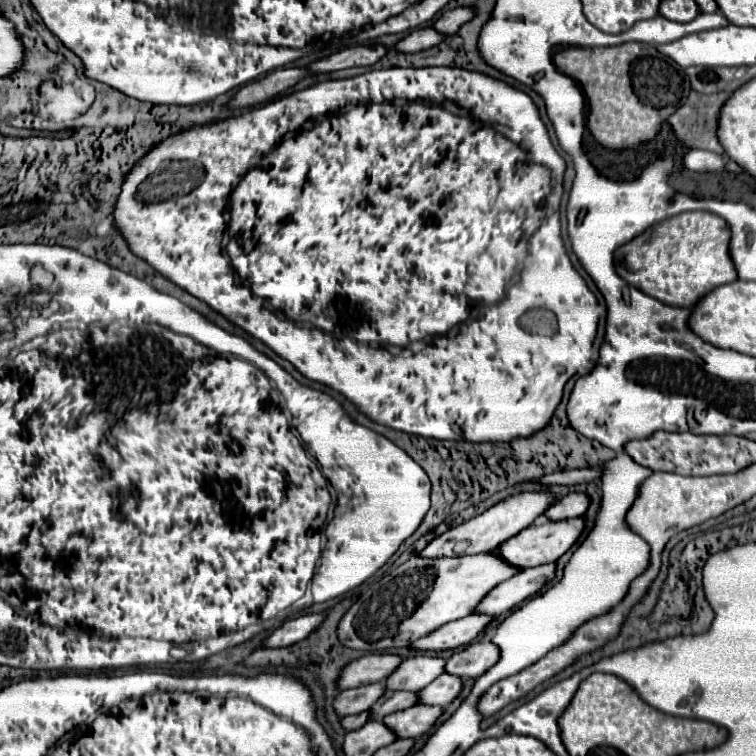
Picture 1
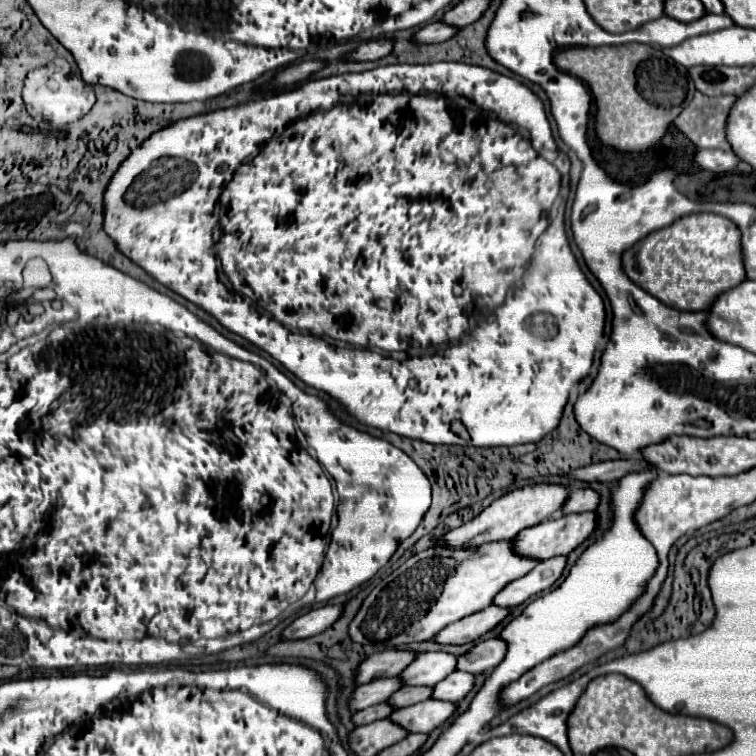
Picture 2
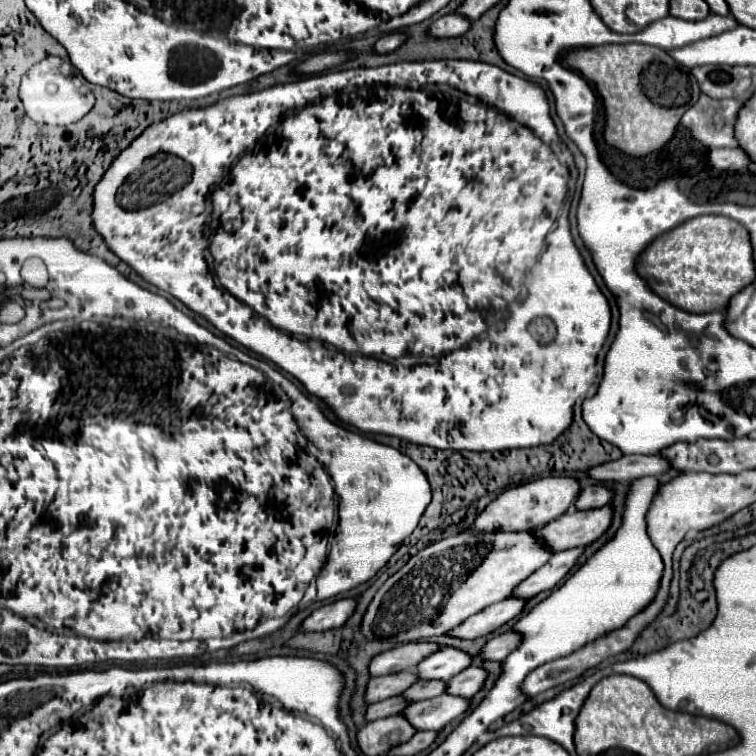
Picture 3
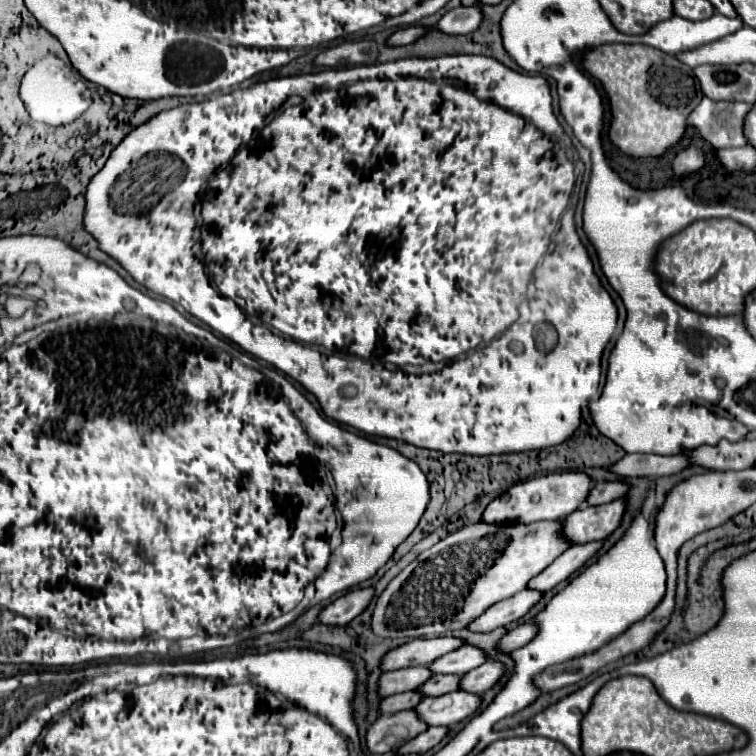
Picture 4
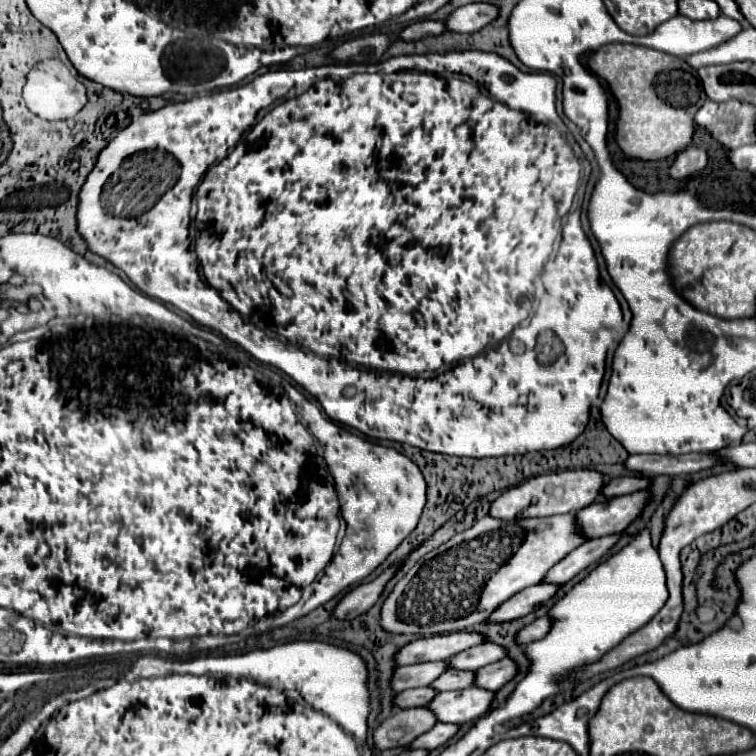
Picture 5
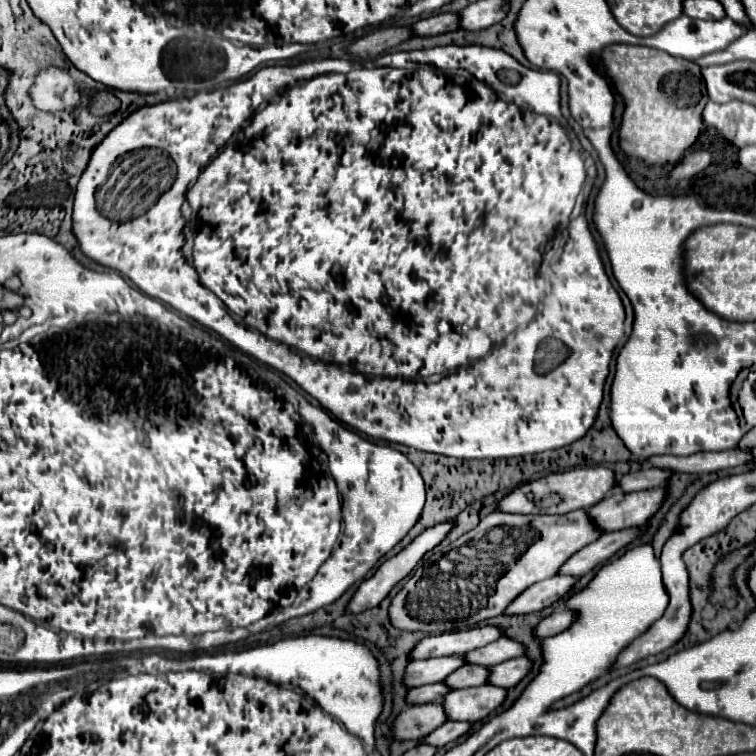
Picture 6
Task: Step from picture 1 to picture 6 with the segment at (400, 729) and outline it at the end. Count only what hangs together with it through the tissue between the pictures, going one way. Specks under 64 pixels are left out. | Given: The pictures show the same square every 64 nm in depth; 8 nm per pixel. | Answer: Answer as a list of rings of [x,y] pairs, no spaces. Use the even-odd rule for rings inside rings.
[[[482,684],[474,688],[462,688],[448,692],[442,700],[448,720],[480,722],[486,720],[496,708],[504,704],[508,696],[506,688],[496,688],[494,684]]]

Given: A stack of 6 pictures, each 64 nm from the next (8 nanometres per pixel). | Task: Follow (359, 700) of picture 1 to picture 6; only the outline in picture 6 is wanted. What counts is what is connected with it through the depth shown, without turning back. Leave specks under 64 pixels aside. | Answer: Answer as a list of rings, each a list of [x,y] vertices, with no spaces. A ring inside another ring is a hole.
[[[442,656],[442,658],[428,658],[428,660],[412,660],[406,668],[406,686],[416,688],[424,684],[442,682],[444,676],[450,676],[456,668],[464,666],[464,656]]]

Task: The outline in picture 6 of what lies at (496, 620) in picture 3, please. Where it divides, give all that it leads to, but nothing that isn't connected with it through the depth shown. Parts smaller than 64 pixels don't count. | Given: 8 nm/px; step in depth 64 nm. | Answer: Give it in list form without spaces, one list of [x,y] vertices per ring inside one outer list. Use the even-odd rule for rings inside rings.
[[[552,576],[548,580],[542,580],[540,584],[532,584],[532,588],[526,588],[506,610],[506,614],[528,614],[538,612],[546,606],[552,606],[558,602],[564,594],[570,592],[570,588],[580,580],[580,576]]]

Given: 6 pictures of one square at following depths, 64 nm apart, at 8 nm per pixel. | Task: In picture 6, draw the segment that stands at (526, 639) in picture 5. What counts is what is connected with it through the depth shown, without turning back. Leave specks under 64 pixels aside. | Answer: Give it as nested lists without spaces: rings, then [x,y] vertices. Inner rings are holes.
[[[560,606],[560,608],[556,608],[548,618],[544,618],[544,620],[536,626],[534,634],[536,634],[538,638],[548,638],[548,636],[552,636],[552,634],[558,634],[558,632],[562,632],[564,628],[568,628],[568,624],[572,624],[572,622],[576,620],[576,618],[572,618],[572,616],[576,616],[572,610]]]

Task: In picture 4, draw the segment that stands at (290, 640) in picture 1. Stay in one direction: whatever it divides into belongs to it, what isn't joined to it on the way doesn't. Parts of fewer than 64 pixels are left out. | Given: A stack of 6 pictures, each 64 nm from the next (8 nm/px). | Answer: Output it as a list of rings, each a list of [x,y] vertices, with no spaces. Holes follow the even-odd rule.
[[[374,586],[350,590],[348,594],[340,596],[338,600],[334,600],[330,606],[326,606],[320,612],[320,622],[330,624],[330,626],[348,624],[352,618],[356,618],[368,608],[372,598],[374,598]]]

